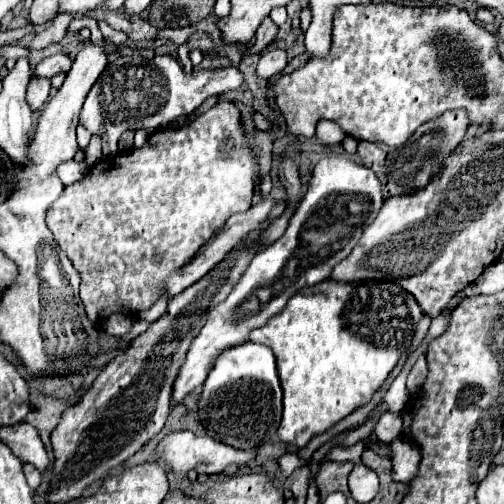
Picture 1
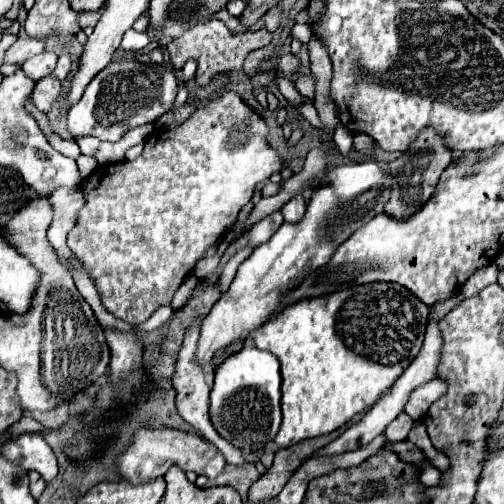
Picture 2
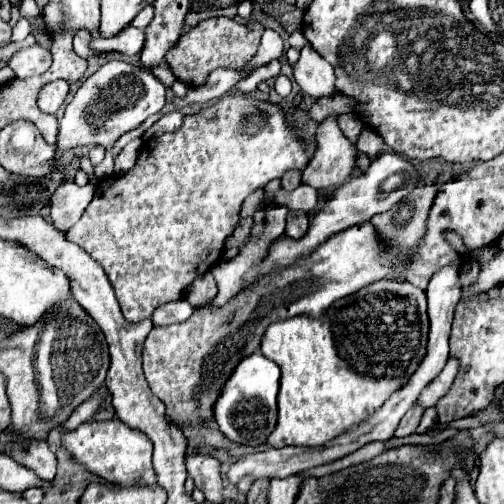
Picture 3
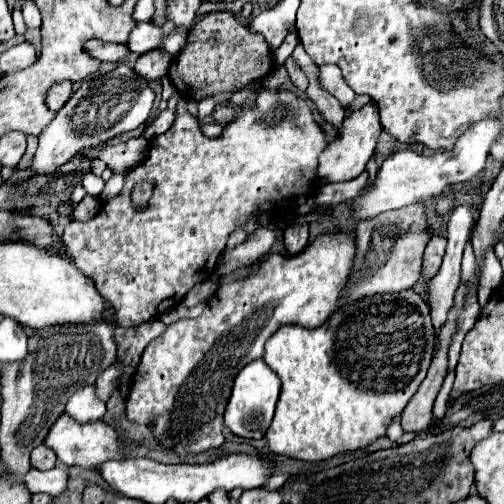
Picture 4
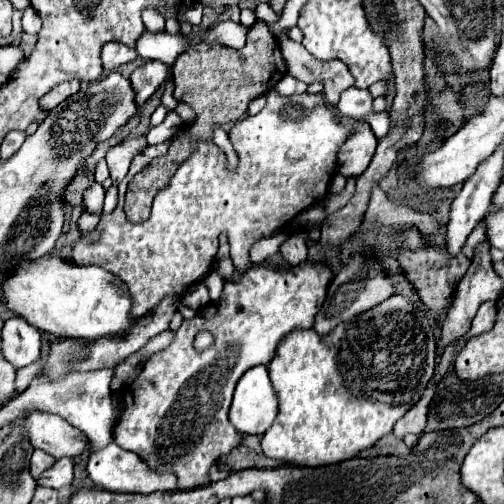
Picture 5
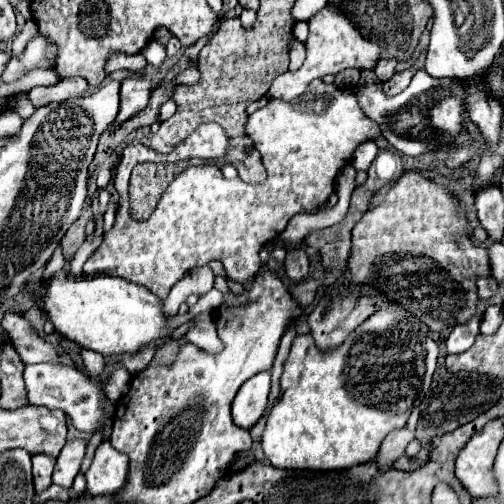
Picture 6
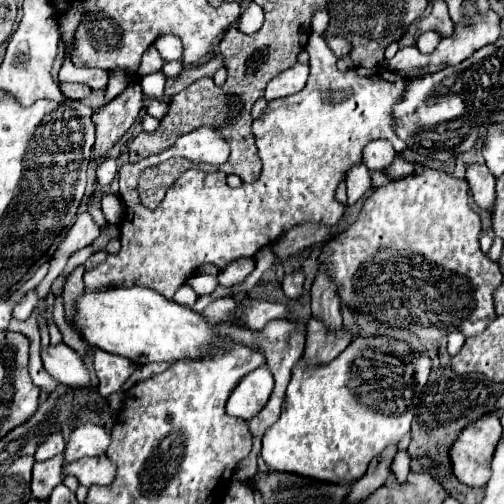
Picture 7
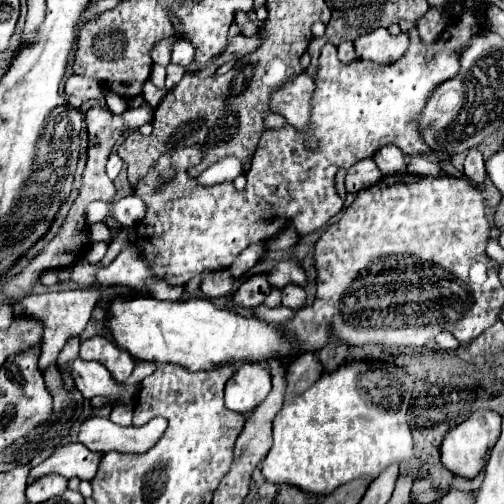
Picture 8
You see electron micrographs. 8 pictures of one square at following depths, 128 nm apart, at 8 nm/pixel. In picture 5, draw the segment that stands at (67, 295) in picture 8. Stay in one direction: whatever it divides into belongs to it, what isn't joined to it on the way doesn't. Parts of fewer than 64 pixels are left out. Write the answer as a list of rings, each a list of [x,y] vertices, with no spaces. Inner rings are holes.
[[[270,90],[266,94],[266,106],[256,116],[246,116],[244,120],[238,120],[228,134],[238,154],[238,166],[234,170],[228,168],[226,154],[218,150],[214,142],[198,140],[192,156],[178,166],[172,180],[164,186],[164,190],[156,194],[156,202],[152,204],[150,218],[142,224],[132,224],[124,212],[128,184],[136,172],[146,168],[154,158],[165,155],[174,140],[170,138],[162,144],[148,144],[138,156],[134,156],[128,176],[118,184],[118,190],[120,190],[118,206],[110,214],[104,214],[100,218],[100,224],[96,226],[96,230],[100,232],[100,238],[90,242],[90,232],[80,234],[72,242],[72,260],[80,266],[90,266],[90,264],[100,266],[110,274],[114,274],[118,280],[122,280],[130,290],[132,318],[144,316],[156,304],[160,304],[162,298],[170,294],[182,296],[192,284],[204,280],[214,262],[214,256],[218,250],[218,236],[222,232],[228,234],[234,268],[244,272],[246,268],[250,268],[248,250],[256,240],[260,240],[262,236],[274,234],[280,226],[296,218],[300,212],[320,202],[328,192],[330,178],[336,174],[336,148],[344,144],[350,132],[346,130],[344,124],[336,120],[336,116],[332,114],[332,108],[322,100],[324,100],[322,94],[280,96],[276,90]]]

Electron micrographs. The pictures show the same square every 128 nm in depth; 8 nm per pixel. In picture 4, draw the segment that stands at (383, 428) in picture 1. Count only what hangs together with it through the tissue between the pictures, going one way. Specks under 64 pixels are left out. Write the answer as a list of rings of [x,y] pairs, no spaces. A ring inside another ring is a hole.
[[[464,286],[458,288],[456,304],[448,316],[448,322],[440,330],[440,350],[436,352],[436,356],[428,368],[428,376],[420,384],[418,392],[412,396],[412,400],[408,402],[404,412],[400,414],[404,432],[422,432],[432,424],[432,406],[434,406],[434,398],[436,398],[436,394],[444,382],[444,376],[446,376],[448,346],[450,346],[452,334],[456,332],[456,318],[458,318],[462,304],[464,304]]]

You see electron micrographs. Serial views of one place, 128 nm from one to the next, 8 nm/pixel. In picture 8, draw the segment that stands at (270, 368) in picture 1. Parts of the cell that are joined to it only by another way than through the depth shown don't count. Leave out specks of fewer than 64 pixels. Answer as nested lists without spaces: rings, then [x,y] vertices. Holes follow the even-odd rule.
[[[244,364],[228,380],[224,388],[226,408],[238,414],[250,414],[272,390],[266,364]]]

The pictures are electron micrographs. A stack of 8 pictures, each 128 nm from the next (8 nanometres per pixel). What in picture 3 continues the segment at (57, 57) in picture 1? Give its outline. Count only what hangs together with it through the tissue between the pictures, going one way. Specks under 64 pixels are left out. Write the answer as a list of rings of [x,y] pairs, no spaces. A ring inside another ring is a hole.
[[[38,44],[16,52],[16,56],[12,56],[12,60],[8,62],[8,66],[16,72],[18,78],[30,78],[30,76],[44,74],[50,68],[50,64],[52,64],[50,50]]]

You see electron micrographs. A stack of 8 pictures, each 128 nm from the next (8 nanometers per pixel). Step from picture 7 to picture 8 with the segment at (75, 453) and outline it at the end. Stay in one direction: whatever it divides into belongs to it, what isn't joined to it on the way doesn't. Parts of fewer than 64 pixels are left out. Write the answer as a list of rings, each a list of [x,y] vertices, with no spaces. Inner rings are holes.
[[[88,418],[78,432],[78,442],[92,452],[146,452],[156,440],[164,434],[166,420],[154,418],[148,424],[136,426],[118,426],[108,418]]]

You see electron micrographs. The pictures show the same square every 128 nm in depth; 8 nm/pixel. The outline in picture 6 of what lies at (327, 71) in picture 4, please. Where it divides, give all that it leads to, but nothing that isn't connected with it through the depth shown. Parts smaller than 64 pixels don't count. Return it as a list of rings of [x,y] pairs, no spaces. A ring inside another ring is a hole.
[[[418,70],[402,94],[386,98],[382,92],[382,82],[374,72],[362,72],[360,84],[356,88],[358,104],[362,112],[374,120],[382,136],[402,154],[420,156],[436,150],[452,150],[456,138],[462,132],[462,112],[464,112],[464,90],[462,84],[448,78],[432,78],[428,72]]]

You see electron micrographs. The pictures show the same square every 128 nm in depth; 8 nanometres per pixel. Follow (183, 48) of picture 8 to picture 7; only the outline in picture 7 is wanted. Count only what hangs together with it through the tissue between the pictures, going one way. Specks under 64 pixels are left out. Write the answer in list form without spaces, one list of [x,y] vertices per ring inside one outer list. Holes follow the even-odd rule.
[[[162,34],[154,42],[154,48],[160,52],[162,60],[182,60],[182,44],[172,34]]]

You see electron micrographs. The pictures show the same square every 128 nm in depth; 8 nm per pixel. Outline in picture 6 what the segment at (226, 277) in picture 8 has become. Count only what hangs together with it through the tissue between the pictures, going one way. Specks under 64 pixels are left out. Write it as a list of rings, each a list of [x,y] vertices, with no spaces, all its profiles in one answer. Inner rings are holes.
[[[208,266],[202,268],[194,268],[192,272],[188,272],[168,294],[168,298],[162,302],[162,312],[164,316],[176,316],[178,314],[178,306],[190,296],[190,294],[206,294],[208,290],[212,290],[214,284],[214,274]]]

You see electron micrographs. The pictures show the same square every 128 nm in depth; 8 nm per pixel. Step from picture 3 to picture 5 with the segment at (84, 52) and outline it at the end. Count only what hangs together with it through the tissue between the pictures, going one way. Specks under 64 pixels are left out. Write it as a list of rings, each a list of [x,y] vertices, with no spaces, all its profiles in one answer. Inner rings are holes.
[[[108,42],[104,48],[102,48],[102,64],[104,64],[104,70],[114,70],[126,62],[132,62],[136,58],[136,50],[134,48],[128,48],[128,46],[122,46],[118,42]]]

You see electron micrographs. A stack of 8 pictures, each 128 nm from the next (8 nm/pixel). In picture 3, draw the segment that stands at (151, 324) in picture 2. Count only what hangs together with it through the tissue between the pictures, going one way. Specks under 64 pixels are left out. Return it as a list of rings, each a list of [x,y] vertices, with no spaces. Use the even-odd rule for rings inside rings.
[[[186,300],[168,302],[160,308],[156,308],[156,312],[152,314],[152,324],[154,326],[168,326],[168,324],[184,322],[192,312],[194,312],[194,308]]]

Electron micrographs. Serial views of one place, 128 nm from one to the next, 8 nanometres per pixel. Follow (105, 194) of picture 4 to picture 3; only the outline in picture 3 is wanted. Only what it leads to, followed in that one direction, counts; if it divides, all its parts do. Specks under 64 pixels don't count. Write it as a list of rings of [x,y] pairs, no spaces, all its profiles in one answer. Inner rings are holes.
[[[136,138],[132,142],[128,142],[124,146],[124,150],[116,156],[116,164],[114,164],[114,176],[120,176],[124,172],[128,172],[134,164],[136,164],[136,158],[138,158],[138,152],[140,152],[140,146],[142,146],[142,138]]]

